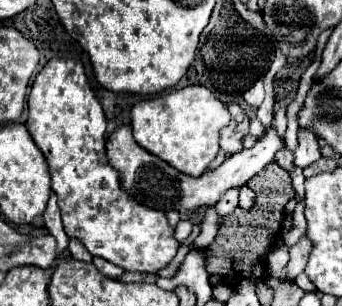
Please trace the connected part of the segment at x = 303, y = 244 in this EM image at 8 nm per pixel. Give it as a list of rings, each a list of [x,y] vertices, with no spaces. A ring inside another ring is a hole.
[[[303,234],[297,244],[289,250],[291,254],[291,262],[287,266],[287,272],[291,278],[295,278],[297,274],[301,274],[305,270],[305,264],[307,264],[307,254],[311,252],[311,240],[307,238],[307,234]]]

